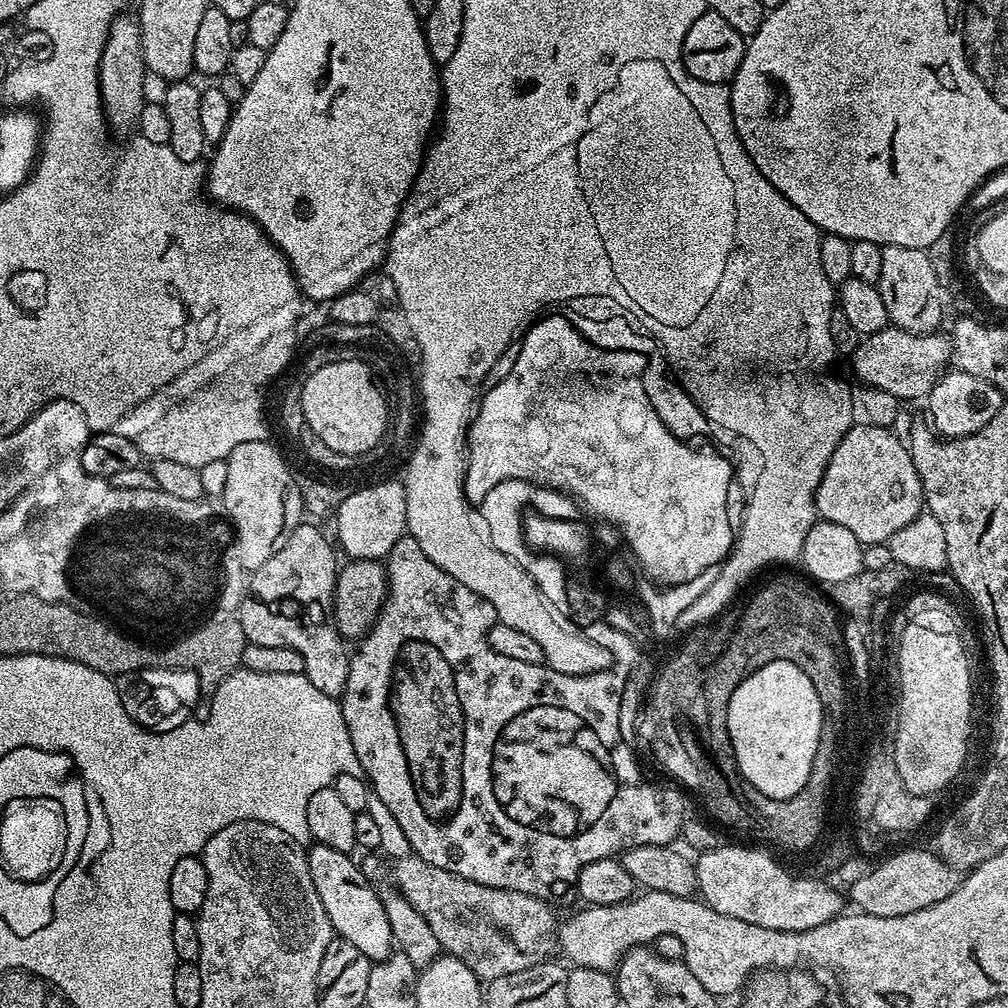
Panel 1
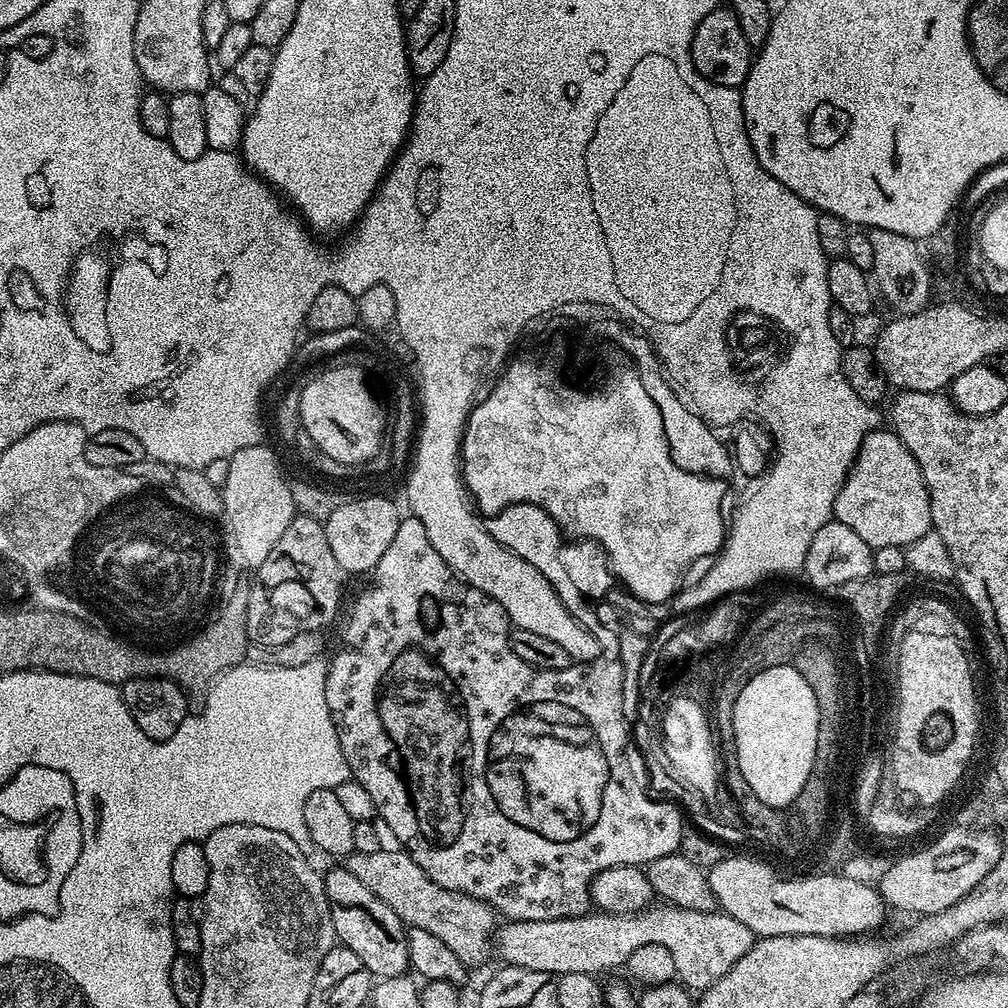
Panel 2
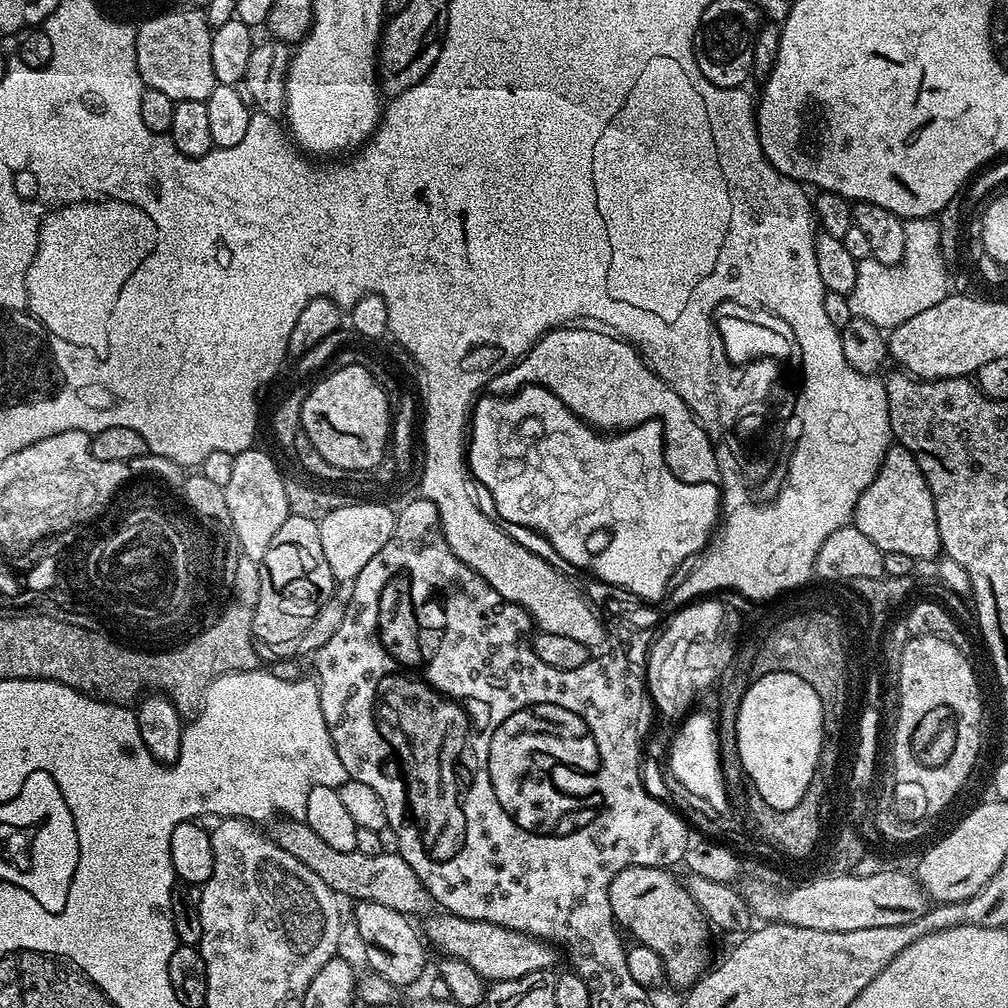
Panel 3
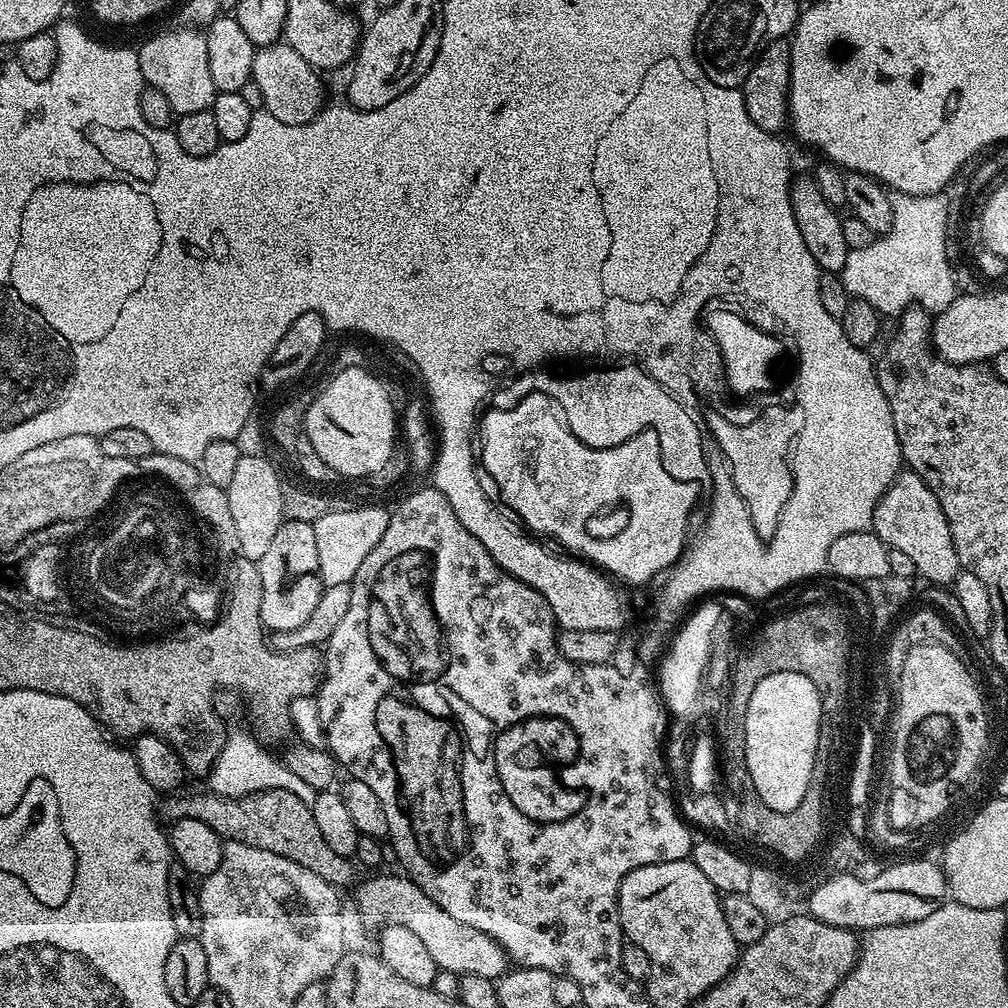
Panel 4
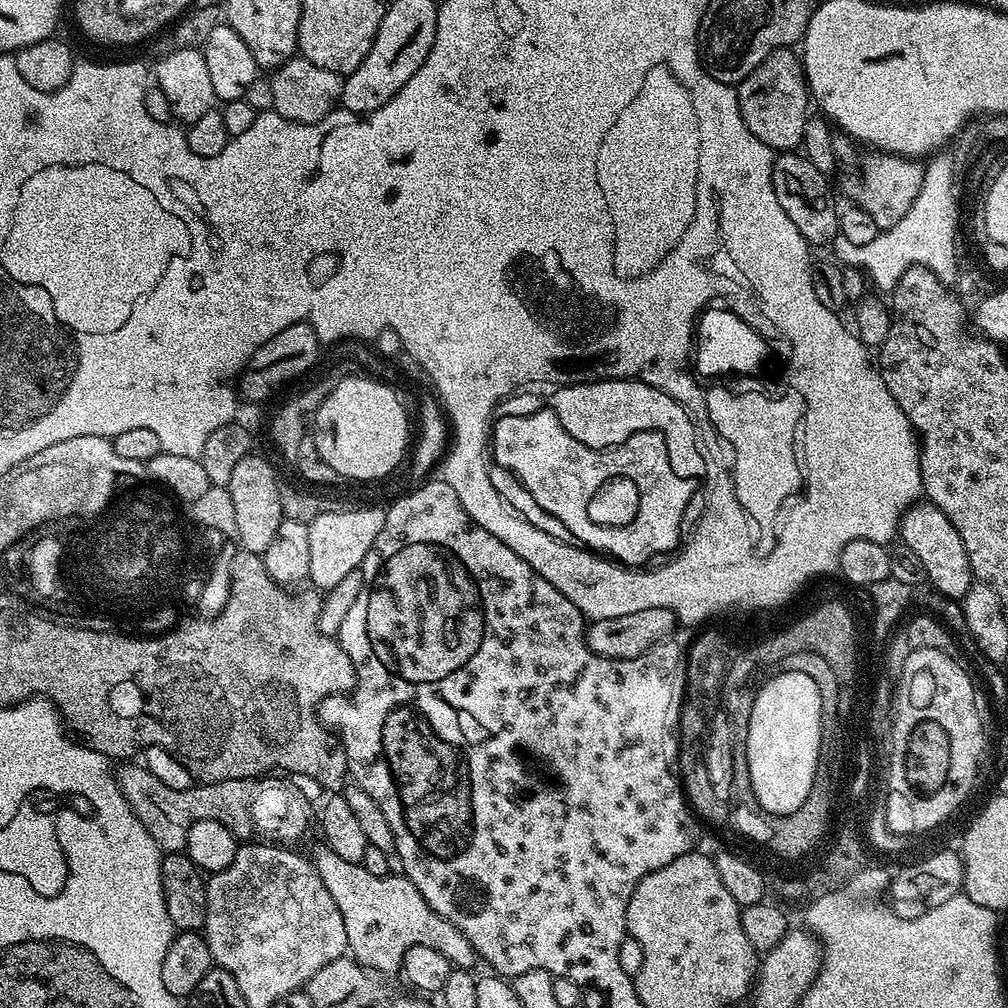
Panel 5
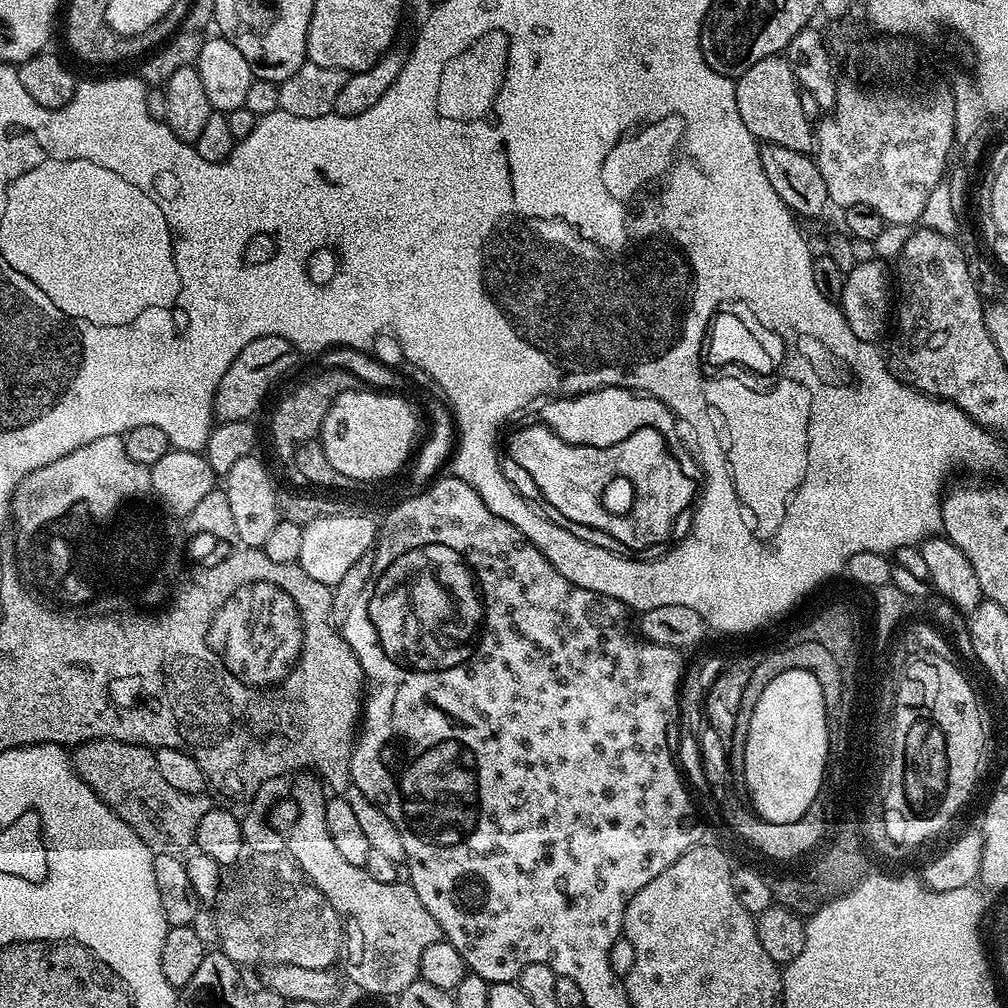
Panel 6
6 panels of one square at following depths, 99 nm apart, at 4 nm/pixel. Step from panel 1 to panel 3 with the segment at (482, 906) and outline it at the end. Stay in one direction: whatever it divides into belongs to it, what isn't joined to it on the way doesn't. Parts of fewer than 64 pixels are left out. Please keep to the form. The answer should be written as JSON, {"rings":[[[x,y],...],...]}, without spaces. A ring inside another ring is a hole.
{"rings":[[[284,818],[276,823],[271,825],[272,839],[282,846],[282,850],[286,850],[286,854],[294,854],[302,866],[310,866],[310,870],[314,870],[314,874],[318,874],[318,878],[322,878],[322,882],[326,882],[326,886],[330,886],[337,897],[349,896],[352,902],[390,906],[390,910],[398,910],[409,918],[416,918],[419,912],[427,913],[427,908],[433,907],[432,895],[422,886],[418,874],[410,870],[400,853],[362,854],[358,851],[333,850],[303,820]]]}

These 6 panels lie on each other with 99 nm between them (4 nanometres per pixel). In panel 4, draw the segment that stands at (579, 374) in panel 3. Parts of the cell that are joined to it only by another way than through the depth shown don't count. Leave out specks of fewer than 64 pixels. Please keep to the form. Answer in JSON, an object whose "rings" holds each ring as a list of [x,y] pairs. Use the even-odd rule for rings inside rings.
{"rings":[[[604,366],[601,372],[584,372],[581,376],[551,376],[544,370],[533,370],[522,372],[519,376],[511,377],[507,382],[501,383],[492,392],[490,404],[498,410],[510,410],[522,398],[526,398],[531,392],[546,394],[556,403],[568,429],[579,438],[582,443],[591,448],[613,448],[628,440],[638,432],[640,420],[658,420],[658,412],[664,412],[664,406],[670,406],[677,397],[665,394],[665,390],[656,379],[645,372],[639,366],[628,366],[632,368],[612,368],[616,366]]]}

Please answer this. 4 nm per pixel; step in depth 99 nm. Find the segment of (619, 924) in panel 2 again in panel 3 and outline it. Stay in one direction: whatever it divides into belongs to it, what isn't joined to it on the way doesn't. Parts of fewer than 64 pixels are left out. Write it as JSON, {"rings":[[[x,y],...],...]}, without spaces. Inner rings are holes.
{"rings":[[[441,911],[439,915],[429,915],[424,928],[422,924],[422,932],[427,943],[444,952],[440,954],[445,957],[465,960],[470,966],[474,966],[474,970],[482,974],[485,982],[522,978],[522,974],[546,972],[557,967],[555,965],[557,949],[547,940],[537,940],[536,937],[525,932],[510,930],[506,926],[498,926],[485,920],[467,920],[445,911]]]}

